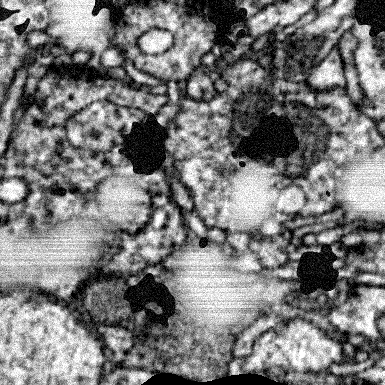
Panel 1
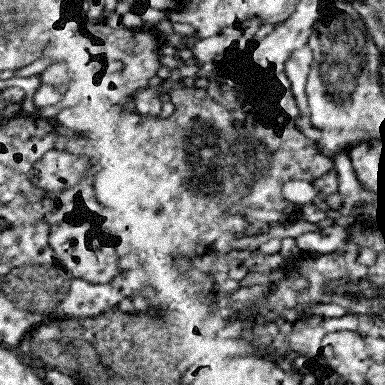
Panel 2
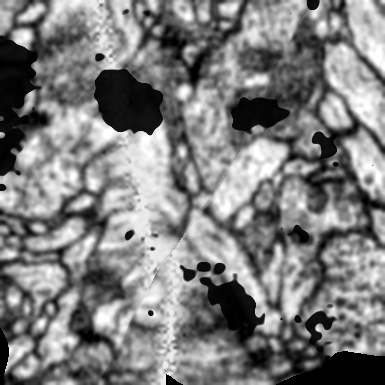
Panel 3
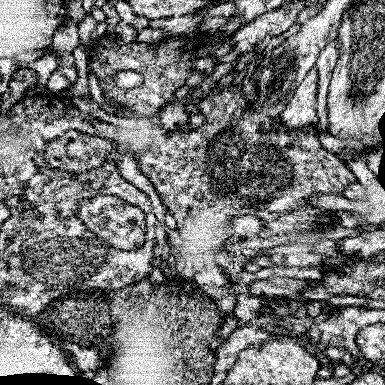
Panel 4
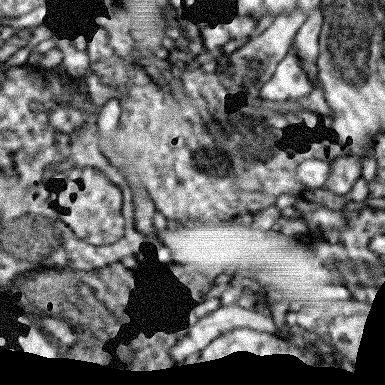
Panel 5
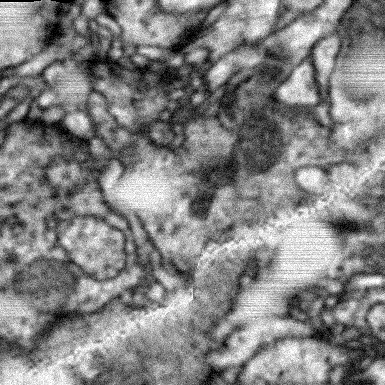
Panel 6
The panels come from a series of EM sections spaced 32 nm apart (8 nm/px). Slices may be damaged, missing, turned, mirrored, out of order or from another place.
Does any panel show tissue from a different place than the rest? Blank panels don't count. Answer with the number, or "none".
3

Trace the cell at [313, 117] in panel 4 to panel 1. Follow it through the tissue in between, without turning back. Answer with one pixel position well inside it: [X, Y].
[330, 76]

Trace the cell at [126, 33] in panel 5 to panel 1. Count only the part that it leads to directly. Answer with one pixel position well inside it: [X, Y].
[195, 27]

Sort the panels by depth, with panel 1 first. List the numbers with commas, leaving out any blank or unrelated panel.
1, 4, 2, 6, 5

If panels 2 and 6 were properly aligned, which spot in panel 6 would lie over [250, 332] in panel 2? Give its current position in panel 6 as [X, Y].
[296, 307]

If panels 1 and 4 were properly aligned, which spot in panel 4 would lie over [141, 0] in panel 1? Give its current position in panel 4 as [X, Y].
[108, 38]

